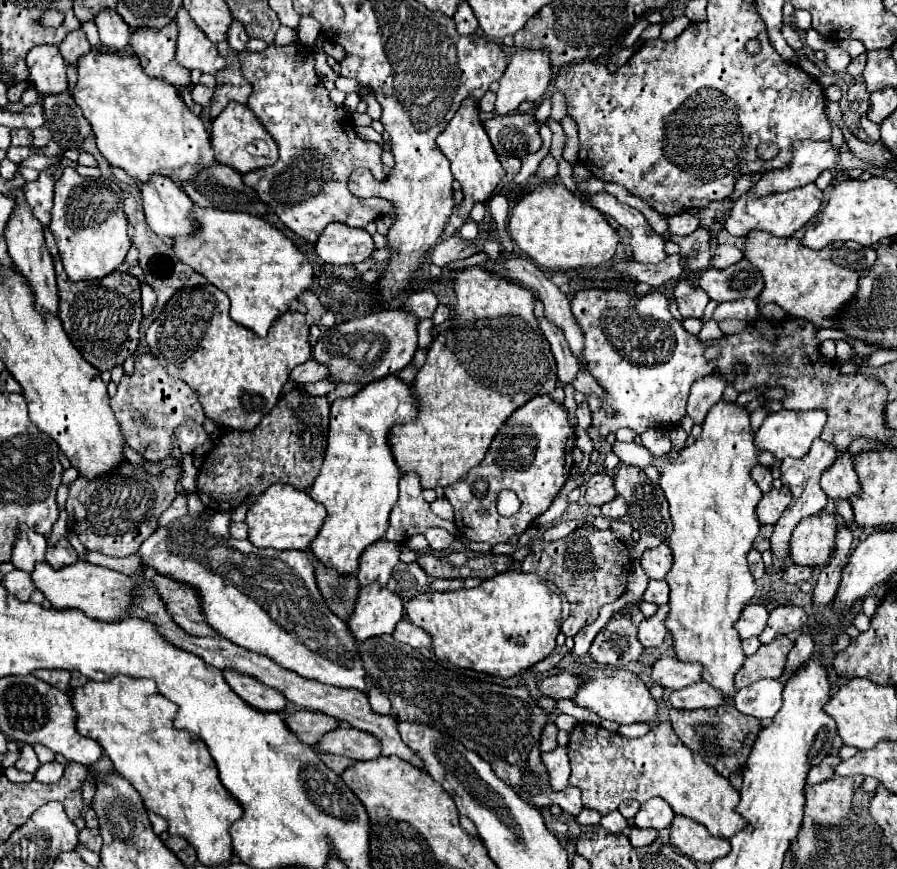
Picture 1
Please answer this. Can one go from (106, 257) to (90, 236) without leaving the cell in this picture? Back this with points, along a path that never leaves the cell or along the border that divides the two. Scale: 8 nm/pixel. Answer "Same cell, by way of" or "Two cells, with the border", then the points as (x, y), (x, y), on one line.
Same cell, by way of (103, 246)

